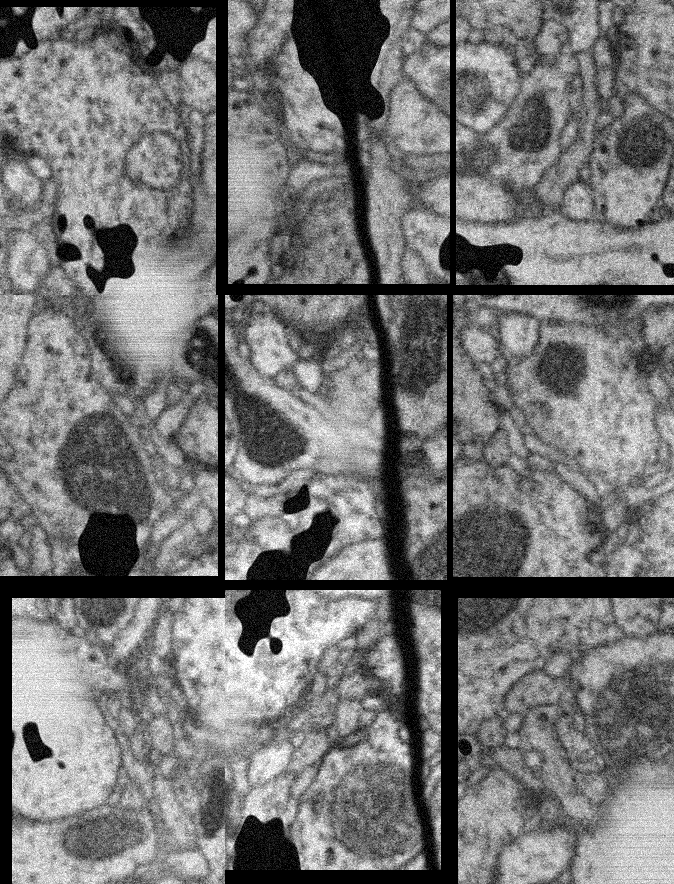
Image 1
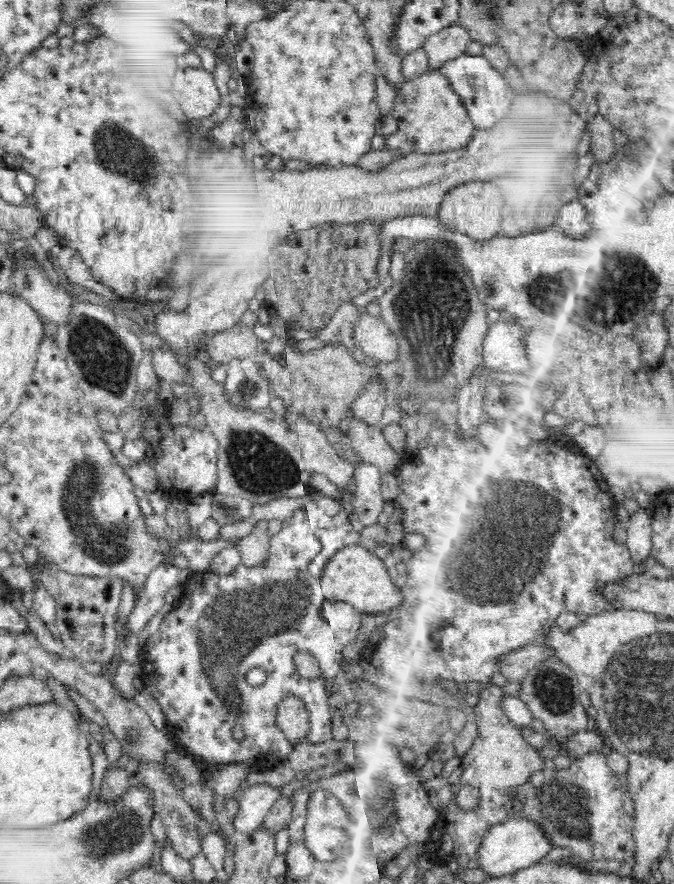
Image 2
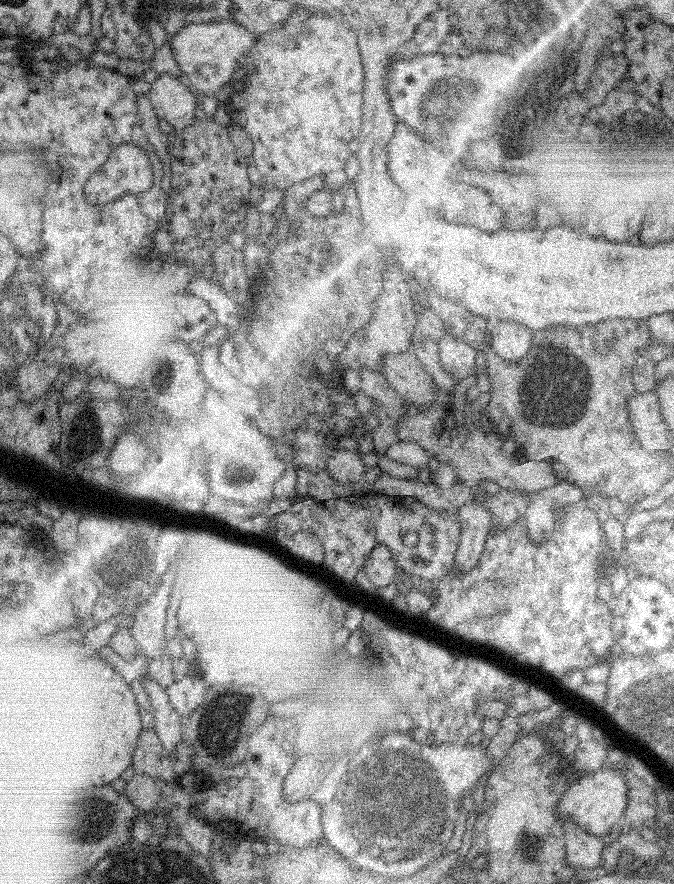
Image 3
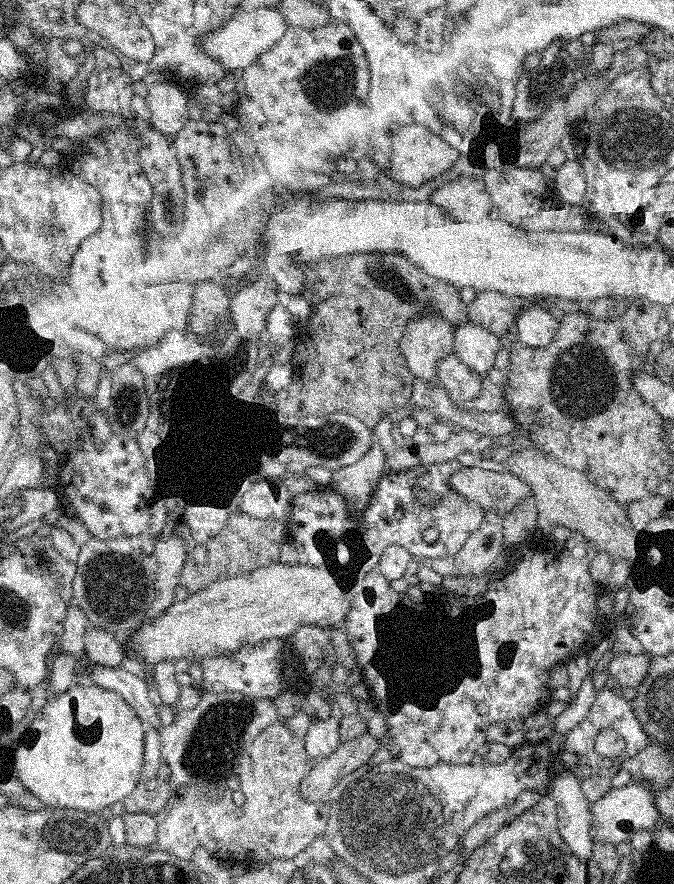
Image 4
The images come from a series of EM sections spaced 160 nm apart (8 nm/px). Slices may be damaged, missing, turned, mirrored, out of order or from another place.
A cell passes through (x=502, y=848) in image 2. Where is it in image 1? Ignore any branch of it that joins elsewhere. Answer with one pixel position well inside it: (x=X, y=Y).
(x=535, y=859)

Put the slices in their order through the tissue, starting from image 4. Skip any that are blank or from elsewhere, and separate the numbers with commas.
4, 3, 1, 2

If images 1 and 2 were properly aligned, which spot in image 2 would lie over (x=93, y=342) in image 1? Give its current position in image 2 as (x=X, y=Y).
(x=88, y=376)

